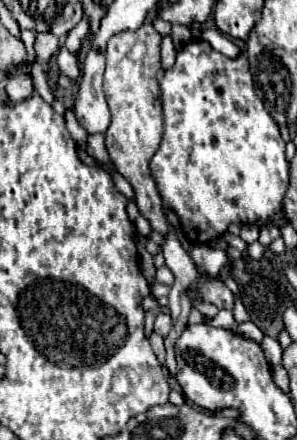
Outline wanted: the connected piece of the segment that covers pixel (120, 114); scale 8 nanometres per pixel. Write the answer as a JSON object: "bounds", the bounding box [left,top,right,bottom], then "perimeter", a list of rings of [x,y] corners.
{"bounds":[104,20,170,234],"perimeter":[[[146,20],[138,30],[126,30],[108,40],[104,94],[110,106],[112,122],[104,132],[104,138],[110,162],[134,188],[134,200],[140,214],[150,222],[152,230],[166,234],[170,230],[170,224],[162,212],[162,198],[150,174],[150,160],[156,154],[164,132],[162,100],[158,86],[160,40],[162,36],[154,30],[150,20]]]}

